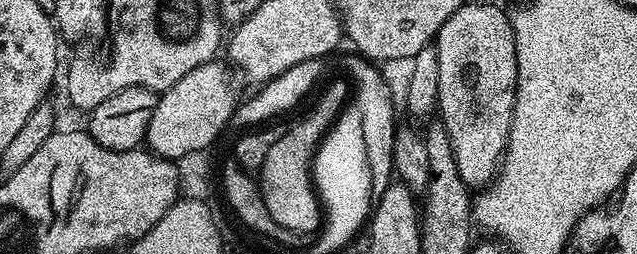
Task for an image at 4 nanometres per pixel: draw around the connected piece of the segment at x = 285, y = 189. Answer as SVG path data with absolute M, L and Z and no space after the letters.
M343 78L327 85L325 93L314 102L313 109L298 124L282 131L279 142L271 146L271 151L263 162L259 173L262 200L271 217L288 230L300 234L316 233L323 223L323 209L313 183L313 158L350 96L351 84L348 79Z

